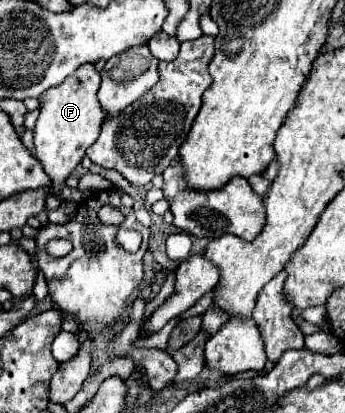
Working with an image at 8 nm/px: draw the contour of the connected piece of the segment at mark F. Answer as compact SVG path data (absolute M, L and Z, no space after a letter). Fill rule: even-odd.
M82 65L76 73L66 77L64 83L48 89L40 97L40 117L34 127L34 155L40 159L50 177L50 187L46 187L48 195L60 197L60 191L66 187L66 179L80 165L88 145L92 145L92 141L100 135L104 113L96 99L98 87L100 75L94 65Z

